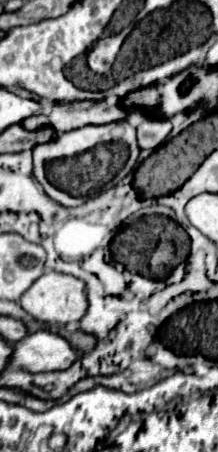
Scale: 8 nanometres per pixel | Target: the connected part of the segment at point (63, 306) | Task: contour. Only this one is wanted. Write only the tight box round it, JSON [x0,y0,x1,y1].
[18,272,88,324]

